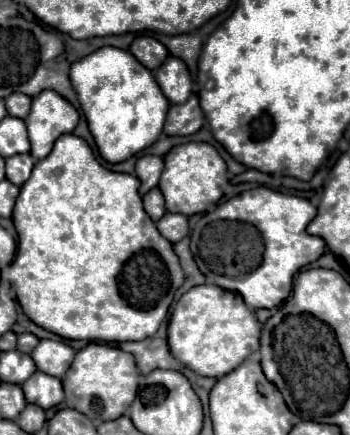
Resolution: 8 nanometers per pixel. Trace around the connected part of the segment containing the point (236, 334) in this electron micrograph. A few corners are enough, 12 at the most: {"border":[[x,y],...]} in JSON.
{"border":[[185,292],[168,321],[171,354],[221,378],[259,348],[239,294]]}

